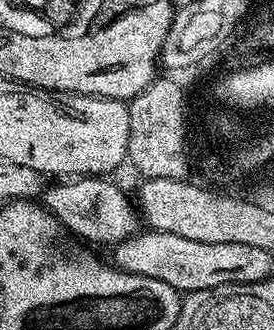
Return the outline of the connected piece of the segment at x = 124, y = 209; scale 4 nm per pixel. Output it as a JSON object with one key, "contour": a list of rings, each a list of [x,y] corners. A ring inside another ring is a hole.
{"contour":[[[77,176],[72,180],[57,180],[43,195],[43,205],[66,231],[78,234],[85,242],[98,242],[106,248],[126,242],[139,230],[139,211],[134,199],[129,198],[105,176]]]}

